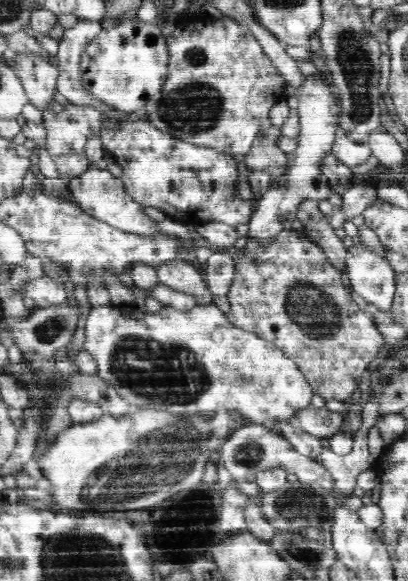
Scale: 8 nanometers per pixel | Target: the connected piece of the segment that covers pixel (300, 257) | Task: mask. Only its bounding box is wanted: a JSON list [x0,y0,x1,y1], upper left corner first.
[225,230,385,402]

